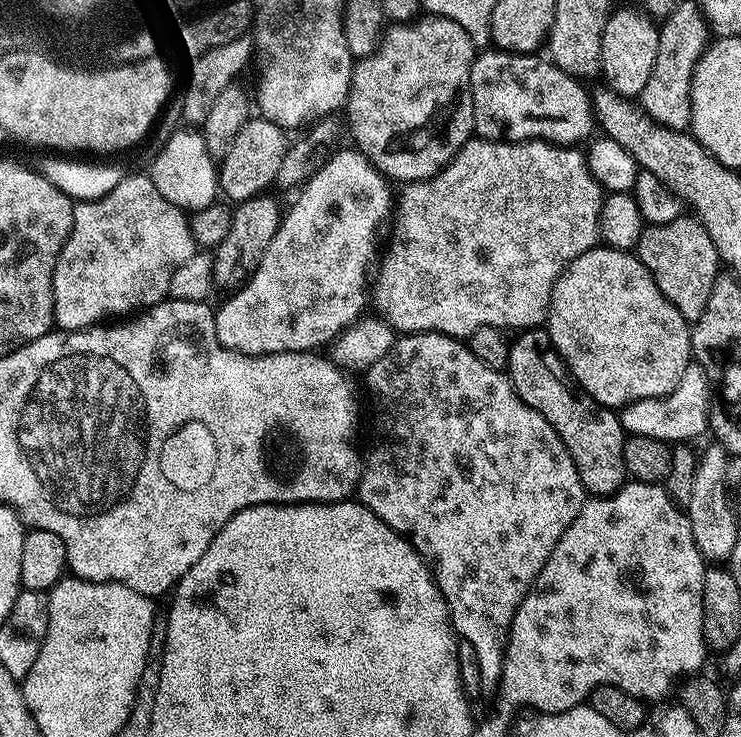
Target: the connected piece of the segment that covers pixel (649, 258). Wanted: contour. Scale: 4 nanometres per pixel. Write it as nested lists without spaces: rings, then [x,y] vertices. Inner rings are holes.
[[[681,214],[674,222],[645,227],[634,252],[646,270],[650,270],[658,290],[662,290],[684,320],[695,322],[702,318],[702,310],[706,310],[706,301],[710,299],[710,290],[716,277],[721,275],[722,261],[710,234],[706,234],[699,220]]]

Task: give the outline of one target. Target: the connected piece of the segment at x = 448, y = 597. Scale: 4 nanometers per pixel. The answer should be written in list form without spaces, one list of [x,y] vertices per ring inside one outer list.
[[[413,332],[397,339],[391,352],[387,352],[378,362],[374,362],[366,370],[368,388],[376,399],[376,441],[372,449],[366,452],[362,460],[362,471],[358,485],[359,503],[366,505],[386,526],[395,532],[407,536],[416,551],[424,557],[429,565],[434,566],[434,579],[440,592],[448,603],[448,615],[452,622],[452,631],[460,640],[470,642],[474,646],[474,654],[478,654],[480,667],[480,687],[485,693],[495,693],[500,687],[500,675],[504,669],[504,651],[508,648],[508,636],[512,632],[514,614],[518,606],[532,589],[536,575],[546,566],[558,538],[578,518],[586,499],[584,483],[576,469],[572,455],[566,450],[562,438],[530,406],[522,402],[522,398],[512,388],[512,382],[503,371],[486,366],[475,356],[471,347],[463,339],[447,336],[441,332]]]

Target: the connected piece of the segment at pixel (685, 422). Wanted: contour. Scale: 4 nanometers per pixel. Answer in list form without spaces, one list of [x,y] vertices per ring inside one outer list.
[[[689,362],[678,386],[669,396],[646,398],[624,405],[618,412],[620,424],[628,436],[645,436],[669,442],[692,442],[688,440],[709,431],[708,414],[714,407],[711,391],[713,389],[702,365]]]

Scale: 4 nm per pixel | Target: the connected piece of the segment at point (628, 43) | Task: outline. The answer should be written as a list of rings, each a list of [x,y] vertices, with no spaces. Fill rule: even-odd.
[[[617,7],[611,13],[602,34],[600,68],[608,78],[607,83],[616,92],[629,98],[639,97],[642,86],[650,82],[650,70],[654,70],[659,37],[660,33],[653,17],[645,14],[639,7]]]

